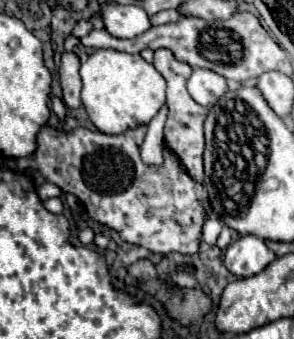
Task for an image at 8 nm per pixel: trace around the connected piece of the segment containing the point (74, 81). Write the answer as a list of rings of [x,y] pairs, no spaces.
[[[64,52],[62,54],[62,64],[60,64],[60,84],[62,84],[62,100],[68,108],[80,108],[80,90],[82,90],[82,80],[80,80],[80,60],[74,52]]]

